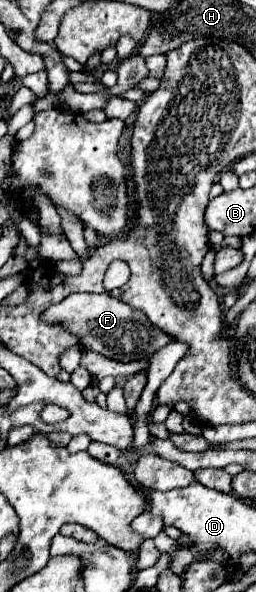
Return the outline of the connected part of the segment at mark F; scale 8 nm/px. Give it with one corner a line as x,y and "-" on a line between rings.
72,293
56,305
46,307
40,315
42,321
60,325
74,337
78,337
80,347
84,351
94,351
114,361
130,363
130,361
146,361
154,351
164,347
170,337
164,335
158,327
148,323
142,311
128,307
126,303
110,297
108,293
94,295
94,293

